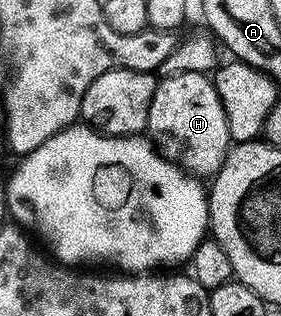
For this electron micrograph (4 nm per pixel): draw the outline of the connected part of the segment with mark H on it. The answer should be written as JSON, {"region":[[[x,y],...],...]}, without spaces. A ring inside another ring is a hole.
{"region":[[[196,71],[166,76],[157,81],[149,106],[146,132],[160,155],[198,178],[215,176],[232,144],[225,108],[212,79],[207,73]]]}

